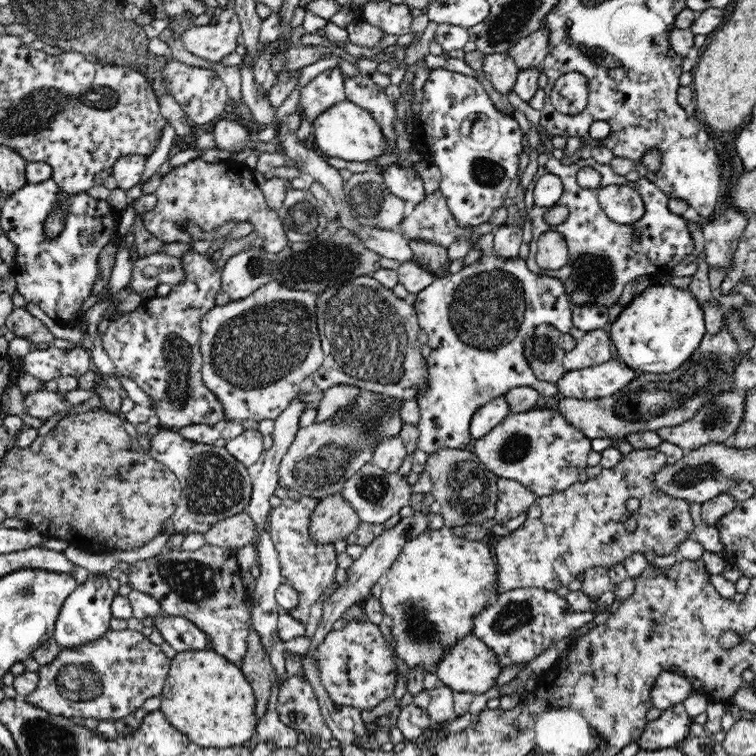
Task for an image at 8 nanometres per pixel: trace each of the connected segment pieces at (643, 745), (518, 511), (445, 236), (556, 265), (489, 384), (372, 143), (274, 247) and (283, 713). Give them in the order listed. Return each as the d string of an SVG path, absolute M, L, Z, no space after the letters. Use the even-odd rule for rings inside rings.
M684 703L675 704L663 711L657 719L648 721L636 743L642 751L679 748L681 742L689 736L688 731L692 722L693 718L686 713Z
M497 477L496 487L498 487L496 496L498 500L496 500L495 520L498 520L500 525L526 513L537 498L532 490L518 481Z
M439 188L434 192L426 193L424 200L420 200L411 214L404 217L401 226L408 238L418 238L434 242L447 249L454 241L465 238L470 242L470 249L482 253L478 244L478 237L474 237L473 228L462 228L454 218L447 205L447 198Z
M547 230L540 235L535 245L535 251L537 265L540 268L559 269L568 264L568 243L559 232Z
M498 255L481 256L480 260L476 260L476 262L470 264L470 266L463 266L462 269L455 274L448 273L446 276L436 276L428 286L425 286L420 292L417 292L413 307L416 309L420 328L425 330L426 334L428 334L428 342L425 347L425 351L428 353L426 359L427 384L417 389L419 390L419 394L415 397L420 407L421 417L417 424L420 430L418 442L420 450L428 453L428 455L436 453L441 449L466 450L466 446L472 442L469 429L472 416L476 413L476 410L479 410L484 404L491 402L493 398L503 396L510 390L528 386L529 388L534 388L540 397L556 397L560 395L554 383L536 379L536 376L532 373L532 369L528 367L528 362L524 359L524 355L522 355L522 346L524 344L524 338L532 333L536 326L540 326L542 323L555 326L561 333L569 333L570 328L574 326L573 306L574 304L570 302L567 290L564 288L564 283L559 278L532 272L527 267L527 259L520 257L520 255L516 255L516 258L502 258Z
M347 98L328 106L312 120L312 136L324 156L350 162L366 162L376 156L382 156L386 150L386 143L382 142L382 131L376 119L364 107L350 102Z
M227 156L216 163L196 159L183 165L172 166L169 172L164 174L160 187L153 193L156 205L141 214L144 227L165 243L186 240L191 244L191 236L180 227L186 220L198 224L200 230L204 232L216 230L228 220L238 222L248 220L254 224L259 236L264 237L264 250L274 256L289 243L289 240L278 209L268 206L263 190L258 186L253 173L254 170L245 163L232 161Z
M288 674L277 697L279 719L290 729L332 740L333 732L321 713L313 686L304 676Z

